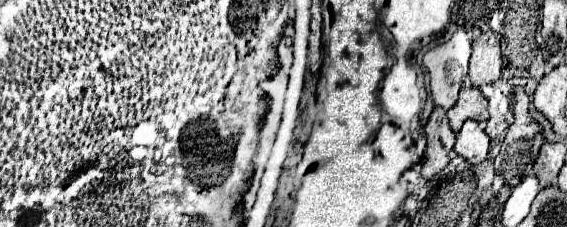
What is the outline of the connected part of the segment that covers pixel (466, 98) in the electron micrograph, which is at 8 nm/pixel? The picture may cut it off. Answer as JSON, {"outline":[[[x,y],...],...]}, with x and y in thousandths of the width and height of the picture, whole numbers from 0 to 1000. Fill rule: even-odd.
{"outline":[[[827,379],[827,388],[813,388],[813,414],[810,414],[810,441],[806,458],[788,493],[792,511],[792,546],[799,564],[799,581],[810,581],[810,564],[817,555],[820,529],[834,520],[834,529],[859,529],[862,520],[862,493],[859,493],[859,441],[855,423],[848,414],[845,388],[838,379]]]}

